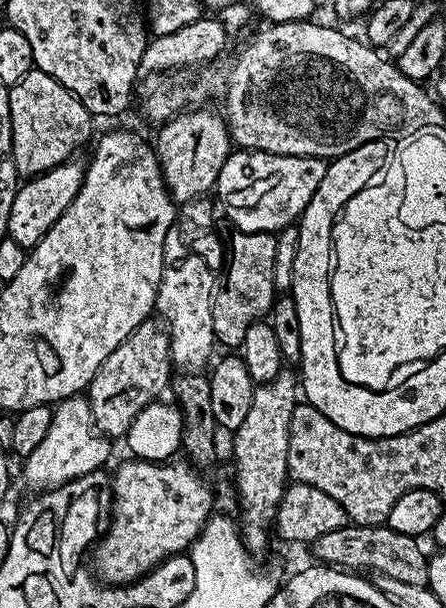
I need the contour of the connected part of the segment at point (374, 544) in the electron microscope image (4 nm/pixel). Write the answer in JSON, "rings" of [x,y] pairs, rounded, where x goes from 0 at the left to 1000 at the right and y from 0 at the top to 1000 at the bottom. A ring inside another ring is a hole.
{"rings":[[[771,863],[758,873],[731,873],[711,890],[697,891],[695,903],[711,924],[738,933],[798,933],[845,936],[845,944],[892,952],[892,959],[928,959],[957,962],[962,911],[951,911],[944,891],[919,880],[901,880],[892,873],[857,863]]]}

